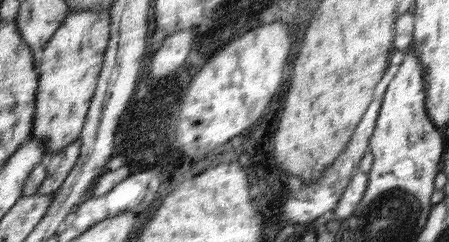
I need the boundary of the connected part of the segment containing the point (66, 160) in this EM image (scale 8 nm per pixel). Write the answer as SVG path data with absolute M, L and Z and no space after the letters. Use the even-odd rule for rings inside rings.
M78 138L74 143L64 147L62 151L54 152L47 157L47 175L44 182L38 187L38 194L51 195L64 184L66 177L80 156L81 148L81 140Z

